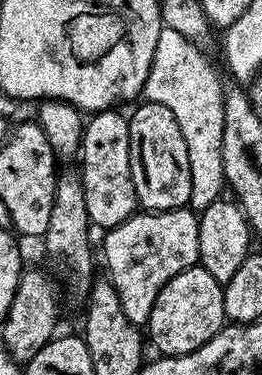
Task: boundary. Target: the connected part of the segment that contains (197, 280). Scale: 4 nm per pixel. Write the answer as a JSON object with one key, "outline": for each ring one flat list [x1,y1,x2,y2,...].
{"outline":[[200,263,168,279,160,295,156,295,152,315,146,320,149,344,151,341,164,357,188,355,196,351,196,347,204,347,204,343,208,343,208,339,212,339,212,335,219,333,222,326,227,324,222,286,223,282,212,279,212,275,208,275]]}

